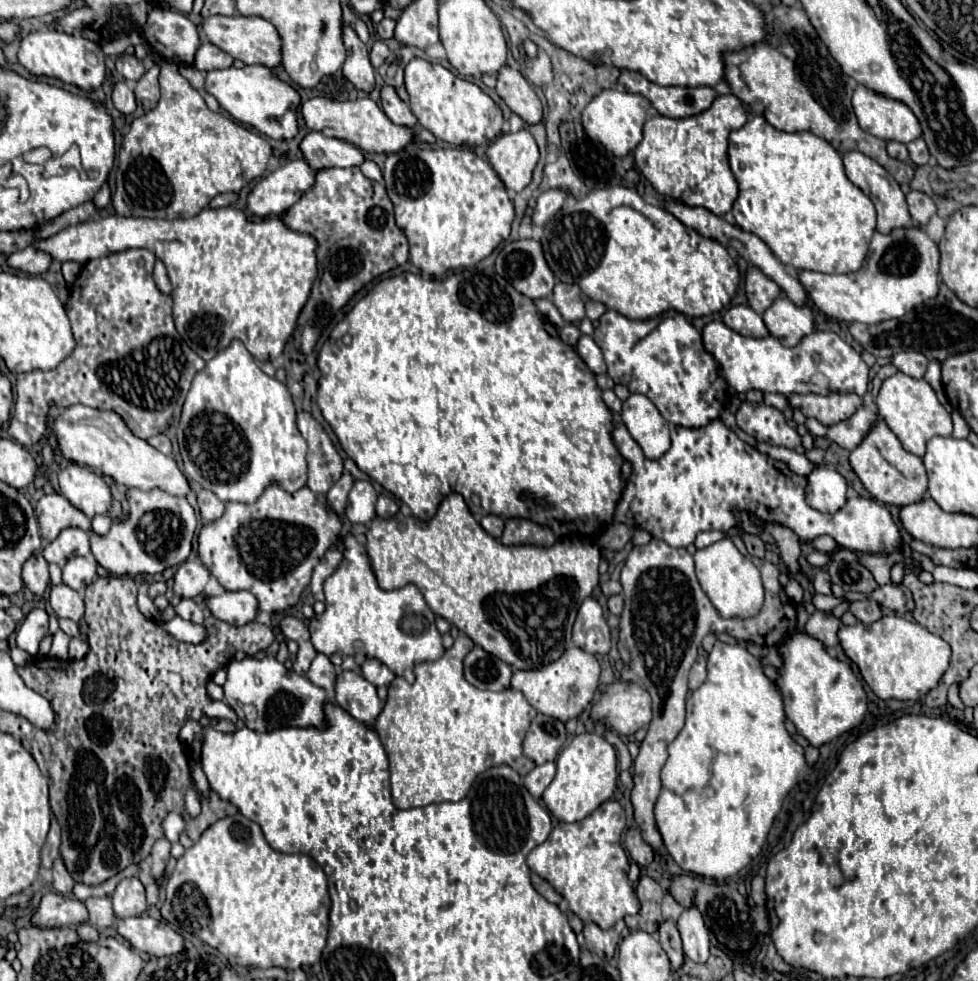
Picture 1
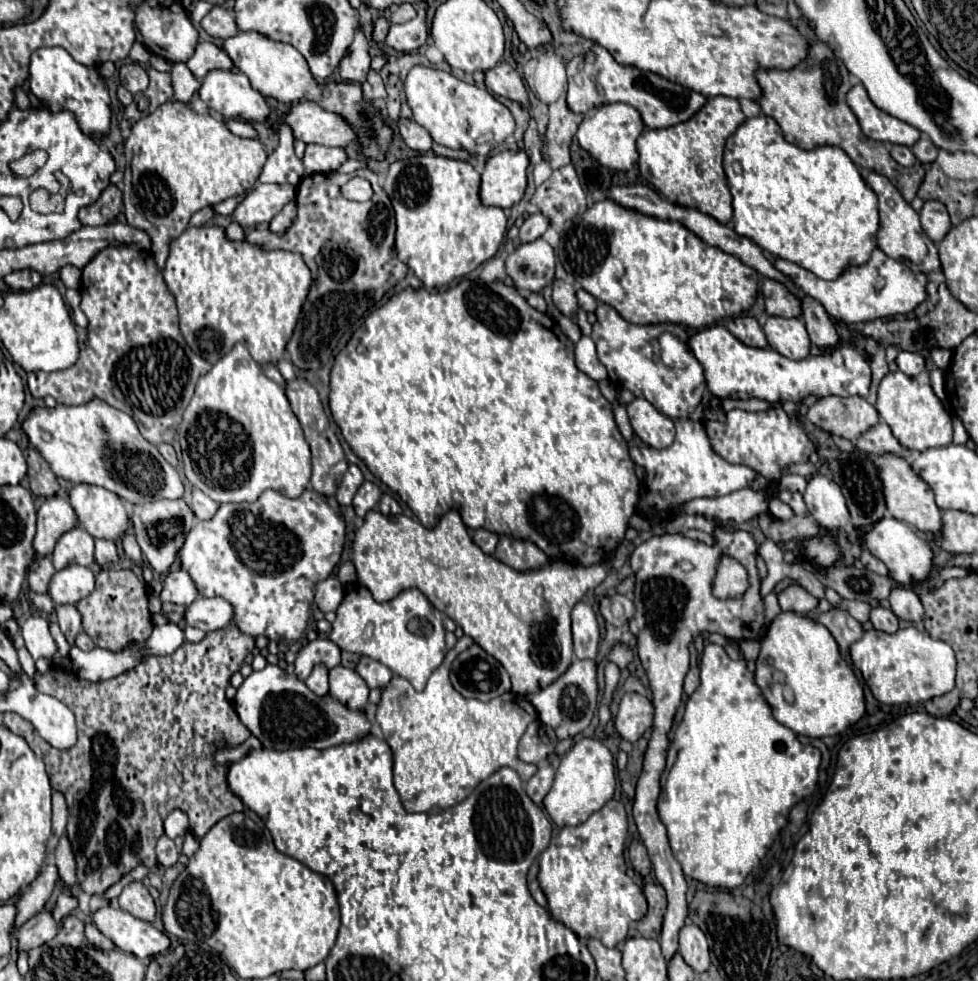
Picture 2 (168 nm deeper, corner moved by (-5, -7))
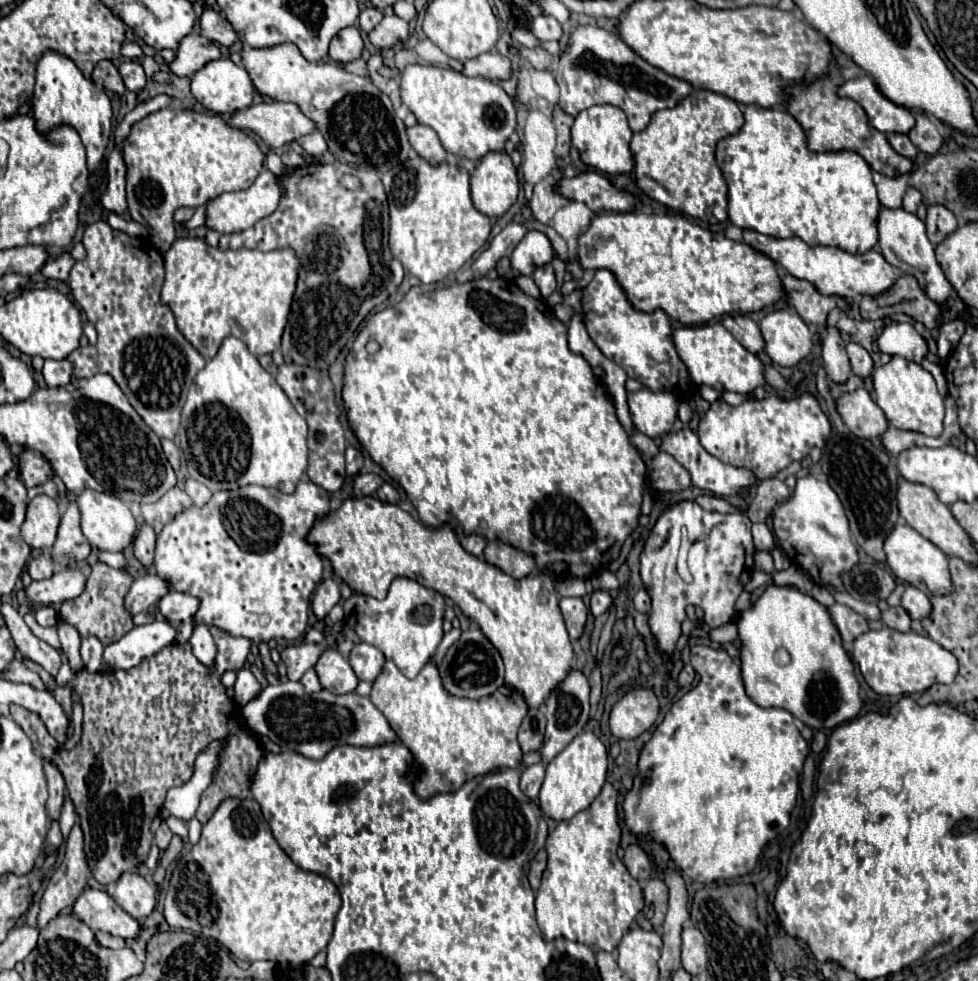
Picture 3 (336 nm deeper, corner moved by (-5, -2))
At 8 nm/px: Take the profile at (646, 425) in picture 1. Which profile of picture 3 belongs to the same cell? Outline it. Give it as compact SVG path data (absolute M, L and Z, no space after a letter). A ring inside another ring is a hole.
M639 389L629 393L627 403L633 425L647 437L655 439L667 435L673 429L673 423L677 419L677 405L679 405L675 395Z

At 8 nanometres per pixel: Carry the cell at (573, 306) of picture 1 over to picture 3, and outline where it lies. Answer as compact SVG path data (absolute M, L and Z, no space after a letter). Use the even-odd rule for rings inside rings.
M543 265L541 269L535 269L533 279L545 299L557 291L557 277L555 277L555 269L551 265Z

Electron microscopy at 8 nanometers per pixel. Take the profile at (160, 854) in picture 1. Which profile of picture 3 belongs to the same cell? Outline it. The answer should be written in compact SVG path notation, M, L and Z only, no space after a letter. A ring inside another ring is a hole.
M161 823L161 827L159 827L157 833L155 833L155 845L157 845L161 851L165 851L167 845L169 845L169 841L171 841L171 837L173 837L173 833L169 831L169 827L167 827L165 823Z

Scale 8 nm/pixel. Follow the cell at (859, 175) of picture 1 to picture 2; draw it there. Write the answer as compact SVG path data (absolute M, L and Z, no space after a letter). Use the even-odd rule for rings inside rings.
M869 172L867 174L867 184L875 190L877 198L879 198L879 232L877 232L877 246L891 258L907 262L907 264L915 264L919 268L915 268L917 272L923 274L931 274L931 272L939 272L941 270L941 262L937 256L937 246L927 238L927 234L921 228L919 222L919 214L903 200L903 196L897 192L897 188L881 174L877 172ZM887 200L893 200L895 206L889 208Z

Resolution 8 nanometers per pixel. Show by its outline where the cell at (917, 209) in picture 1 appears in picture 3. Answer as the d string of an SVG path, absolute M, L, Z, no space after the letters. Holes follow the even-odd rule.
M929 205L927 207L927 217L925 217L925 225L927 225L927 237L933 245L941 243L949 233L953 233L953 229L957 229L957 219L955 215L945 209L943 205Z

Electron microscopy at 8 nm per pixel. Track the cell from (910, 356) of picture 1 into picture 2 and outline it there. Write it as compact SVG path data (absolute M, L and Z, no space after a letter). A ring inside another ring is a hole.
M903 350L903 352L897 354L895 362L897 362L899 370L909 374L909 376L917 376L917 374L921 374L925 370L925 358L921 354L917 354L917 352L905 352Z

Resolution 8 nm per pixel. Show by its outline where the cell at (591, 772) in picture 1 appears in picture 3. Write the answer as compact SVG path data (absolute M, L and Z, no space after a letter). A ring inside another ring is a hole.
M585 731L581 735L577 735L549 765L547 765L547 775L539 793L539 805L541 811L555 819L555 821L563 821L563 819L571 819L573 815L577 815L579 811L587 809L597 795L601 793L605 779L607 779L607 749L601 743L601 739L591 733Z

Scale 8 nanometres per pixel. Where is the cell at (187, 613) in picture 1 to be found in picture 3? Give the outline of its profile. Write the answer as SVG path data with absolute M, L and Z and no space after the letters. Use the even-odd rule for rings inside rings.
M199 623L199 625L195 627L189 643L191 643L191 647L193 647L193 655L195 655L201 663L205 663L205 665L211 667L217 649L215 649L213 637L211 637L211 633L209 633L209 627L203 625L203 623Z

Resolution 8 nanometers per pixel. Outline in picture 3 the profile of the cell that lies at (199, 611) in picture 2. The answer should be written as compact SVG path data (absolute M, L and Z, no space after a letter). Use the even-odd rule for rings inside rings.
M171 591L159 601L159 611L167 621L185 621L193 619L199 611L199 599L187 593Z

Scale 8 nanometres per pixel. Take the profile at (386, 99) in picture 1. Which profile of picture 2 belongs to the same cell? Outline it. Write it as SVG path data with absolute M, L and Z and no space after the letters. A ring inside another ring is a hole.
M401 118L401 120L399 120L399 132L401 132L401 138L405 140L405 144L407 144L411 150L417 150L417 152L429 152L429 150L431 150L433 138L431 138L429 132L427 132L423 126L419 126L417 122Z

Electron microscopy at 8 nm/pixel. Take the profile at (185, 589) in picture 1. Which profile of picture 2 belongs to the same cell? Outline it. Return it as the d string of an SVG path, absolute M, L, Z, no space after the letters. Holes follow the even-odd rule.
M183 570L169 572L167 578L163 580L163 590L159 594L161 602L173 602L181 606L189 606L197 596L199 592L195 588L195 582Z

